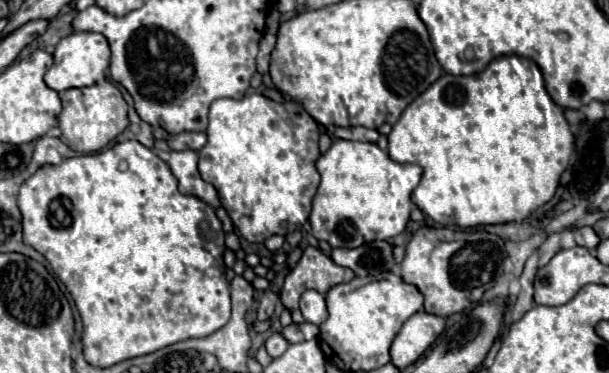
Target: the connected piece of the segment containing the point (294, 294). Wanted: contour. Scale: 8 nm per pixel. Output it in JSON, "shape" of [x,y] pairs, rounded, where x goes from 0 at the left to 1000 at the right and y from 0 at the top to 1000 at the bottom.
{"shape":[[[506,660],[489,708],[470,740],[466,767],[460,777],[460,804],[473,831],[479,831],[489,826],[489,804],[502,777],[535,788],[545,767],[575,756],[578,745],[578,724],[552,713],[542,686],[529,681],[522,665]]]}

